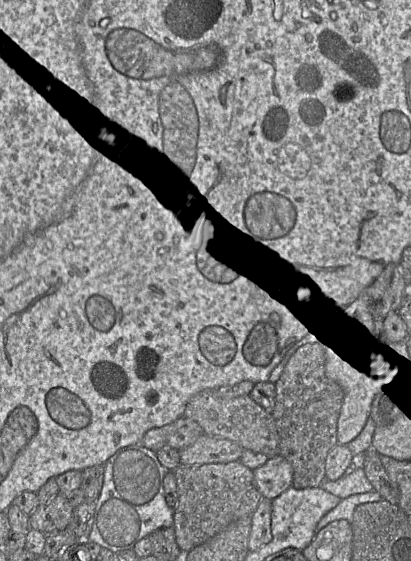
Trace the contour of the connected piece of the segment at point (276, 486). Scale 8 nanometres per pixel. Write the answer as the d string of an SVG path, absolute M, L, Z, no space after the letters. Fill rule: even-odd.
M280 455L269 458L264 465L254 469L253 474L258 491L270 500L290 488L293 483L292 466Z

